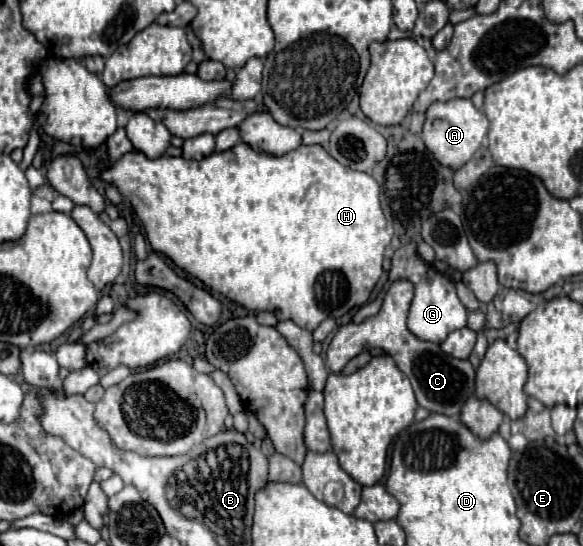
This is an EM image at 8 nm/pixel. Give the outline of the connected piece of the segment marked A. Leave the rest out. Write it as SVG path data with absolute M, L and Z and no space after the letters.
M459 98L449 102L435 102L427 108L427 120L423 124L421 138L425 142L425 148L435 156L435 160L441 166L457 170L463 164L467 164L471 156L481 148L487 132L489 132L487 116L481 110L477 110L471 100Z

